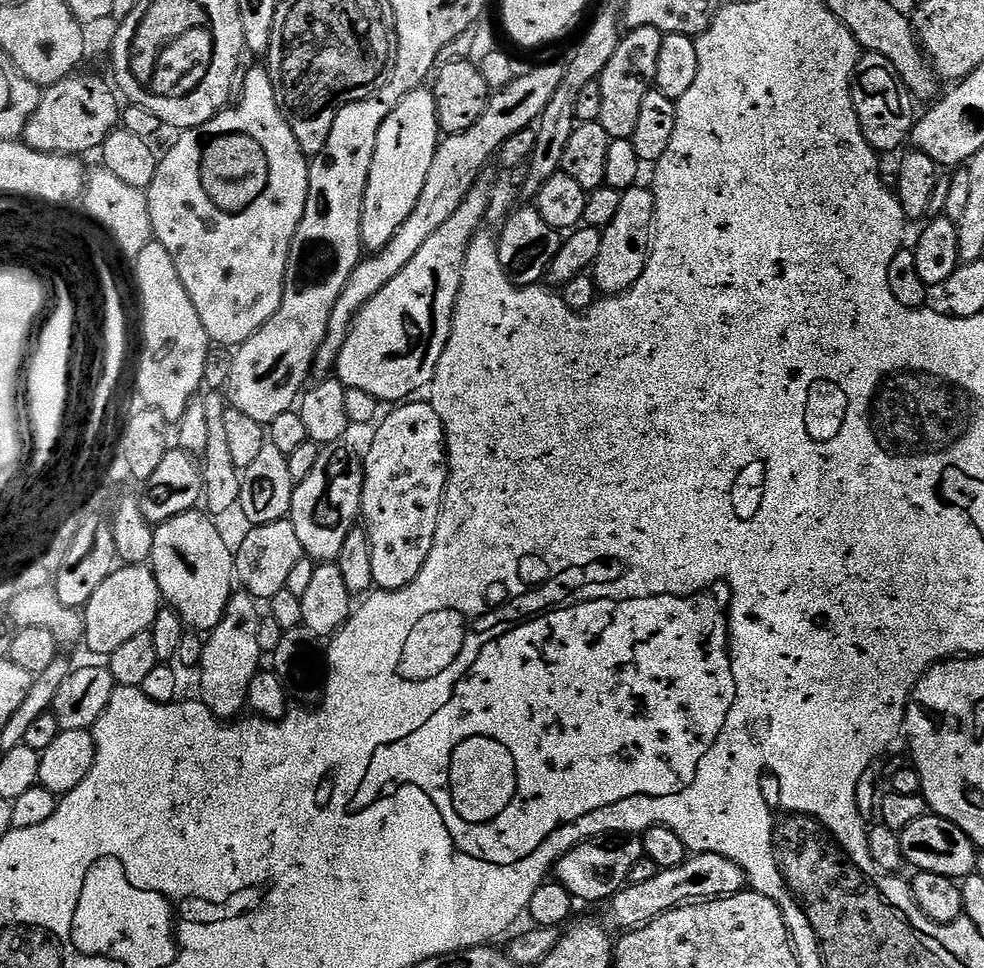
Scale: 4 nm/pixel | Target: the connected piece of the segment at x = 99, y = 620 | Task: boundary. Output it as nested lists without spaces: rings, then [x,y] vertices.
[[[142,564],[117,566],[94,590],[90,602],[82,609],[84,618],[83,647],[88,647],[96,656],[107,658],[130,638],[149,631],[162,607],[156,576],[151,567]]]

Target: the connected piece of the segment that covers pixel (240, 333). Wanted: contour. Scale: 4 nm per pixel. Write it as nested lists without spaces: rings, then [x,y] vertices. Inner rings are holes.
[[[267,67],[252,68],[244,76],[244,93],[240,96],[236,108],[225,107],[200,128],[190,128],[179,133],[176,145],[168,153],[159,157],[154,174],[154,182],[146,189],[148,193],[148,209],[150,210],[150,226],[155,243],[166,246],[170,258],[174,258],[174,270],[178,270],[178,278],[182,278],[182,286],[186,286],[186,294],[190,294],[190,302],[194,302],[194,310],[198,310],[198,318],[202,318],[202,326],[206,326],[206,334],[213,345],[221,344],[227,350],[235,350],[245,344],[250,337],[282,306],[286,266],[290,258],[290,246],[294,242],[294,234],[302,222],[302,214],[306,210],[308,197],[308,165],[309,157],[298,146],[294,138],[294,130],[280,113],[278,98],[274,94],[274,82],[270,78]]]

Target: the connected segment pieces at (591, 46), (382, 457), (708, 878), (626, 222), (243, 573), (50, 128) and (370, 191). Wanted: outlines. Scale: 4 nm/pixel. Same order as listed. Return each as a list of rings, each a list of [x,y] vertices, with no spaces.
[[[604,8],[596,16],[596,21],[588,28],[588,33],[580,40],[580,45],[576,48],[576,53],[572,56],[572,61],[567,61],[564,69],[564,77],[554,90],[554,98],[542,110],[540,119],[535,125],[536,141],[532,156],[526,165],[526,186],[518,189],[520,196],[525,196],[525,201],[535,201],[537,194],[554,178],[554,174],[560,171],[562,166],[562,153],[566,151],[566,146],[570,142],[570,134],[574,134],[577,126],[576,107],[578,106],[578,94],[586,87],[586,82],[591,80],[599,81],[602,70],[606,70],[606,62],[610,62],[610,57],[614,55],[614,50],[618,50],[618,42],[622,35],[622,16],[619,11],[612,8]]]
[[[420,398],[397,403],[393,408],[396,409],[375,425],[372,445],[368,453],[363,453],[364,489],[360,495],[362,527],[367,530],[370,538],[374,585],[386,592],[397,592],[418,578],[418,570],[422,570],[434,546],[444,492],[448,488],[448,447],[438,410],[434,410],[431,402],[424,401],[423,404]]]
[[[697,852],[689,855],[676,868],[663,869],[650,882],[625,886],[612,897],[612,920],[620,930],[641,928],[643,924],[657,920],[662,914],[673,912],[693,902],[720,900],[724,896],[733,896],[745,891],[746,877],[743,870],[730,858],[722,858],[722,854]]]
[[[651,187],[627,188],[620,194],[618,214],[614,214],[610,226],[602,229],[602,250],[598,250],[594,265],[594,279],[601,293],[616,296],[630,290],[634,282],[642,278],[642,270],[646,270],[648,254],[652,251],[655,226],[656,200],[652,197]]]
[[[285,518],[269,524],[257,524],[246,534],[246,542],[234,553],[234,576],[239,587],[257,601],[267,602],[278,594],[278,590],[288,587],[288,579],[294,566],[305,559],[306,553],[298,534],[294,534],[291,519]]]
[[[73,74],[43,89],[37,109],[25,124],[23,143],[46,154],[77,158],[83,157],[83,152],[103,149],[106,138],[121,123],[122,104],[109,81],[108,85],[100,76],[80,75]]]
[[[427,87],[406,94],[394,106],[390,118],[382,122],[378,142],[374,142],[374,162],[370,162],[370,178],[362,206],[360,242],[369,253],[382,251],[394,234],[398,234],[402,222],[410,218],[414,206],[418,206],[422,186],[426,186],[426,174],[430,174],[430,162],[434,162],[441,139],[436,94]]]

